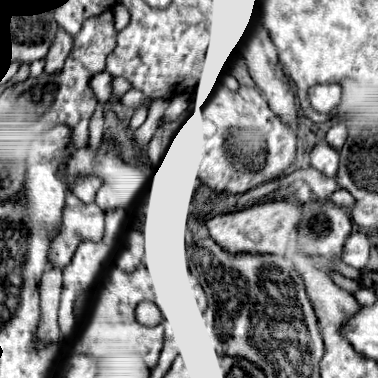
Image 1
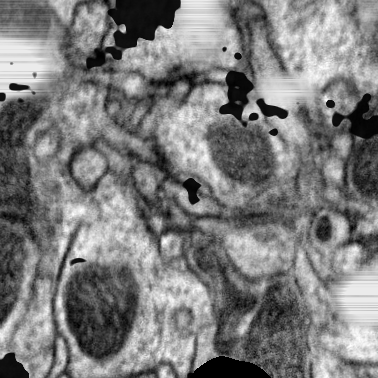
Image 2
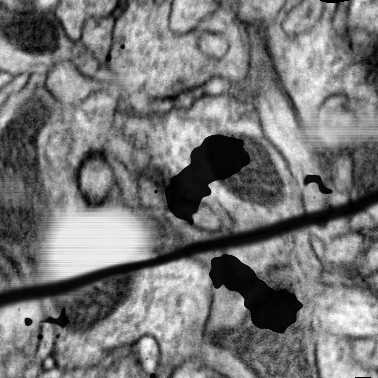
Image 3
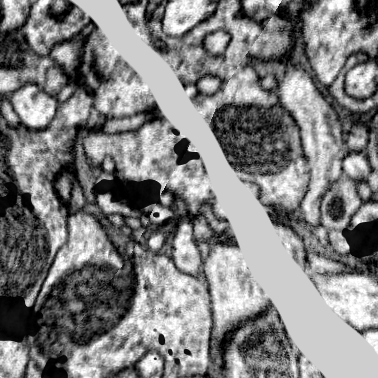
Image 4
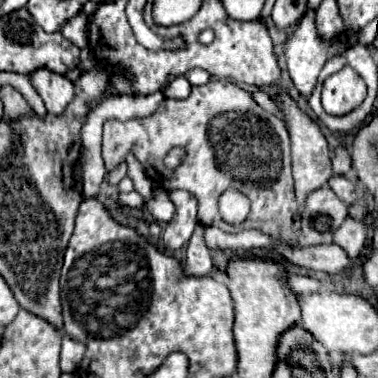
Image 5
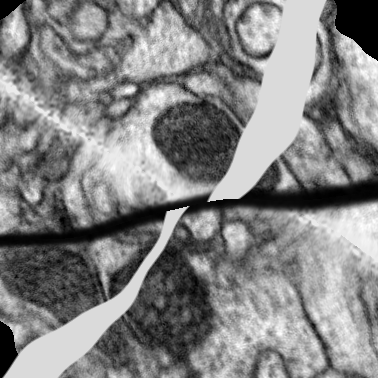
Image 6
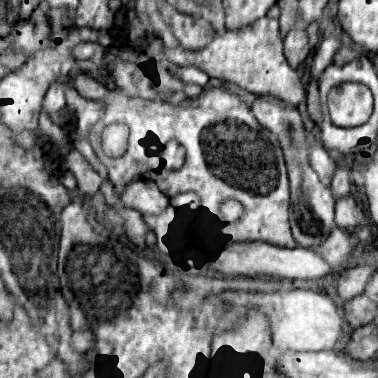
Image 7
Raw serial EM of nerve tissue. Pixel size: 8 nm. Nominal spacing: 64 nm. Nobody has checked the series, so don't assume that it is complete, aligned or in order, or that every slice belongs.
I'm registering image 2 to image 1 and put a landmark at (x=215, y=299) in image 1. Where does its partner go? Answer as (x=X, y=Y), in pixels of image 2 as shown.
(x=222, y=307)

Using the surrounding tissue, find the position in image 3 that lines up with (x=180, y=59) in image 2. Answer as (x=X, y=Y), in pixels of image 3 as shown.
(x=183, y=70)

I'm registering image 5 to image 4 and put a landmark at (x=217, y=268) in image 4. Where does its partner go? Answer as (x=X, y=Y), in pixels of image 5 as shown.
(x=234, y=269)

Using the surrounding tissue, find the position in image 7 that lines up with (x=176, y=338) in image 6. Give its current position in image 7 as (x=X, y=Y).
(x=96, y=311)

